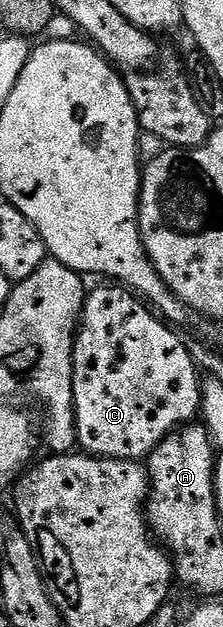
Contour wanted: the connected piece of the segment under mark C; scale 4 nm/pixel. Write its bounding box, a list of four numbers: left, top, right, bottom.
[73,286,202,462]

